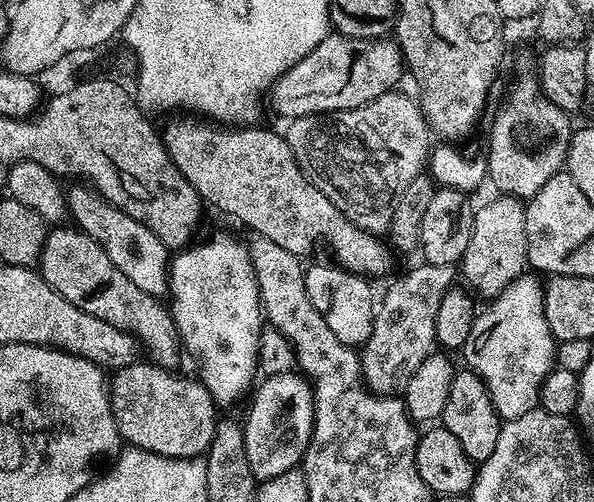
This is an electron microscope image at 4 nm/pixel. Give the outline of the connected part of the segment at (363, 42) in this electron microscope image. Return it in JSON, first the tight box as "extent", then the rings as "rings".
{"extent":[268,32,404,120],"rings":[[[337,32],[327,34],[304,60],[292,64],[268,91],[268,102],[285,120],[333,110],[355,110],[391,93],[404,75],[402,49],[397,41],[384,38],[349,38]]]}

